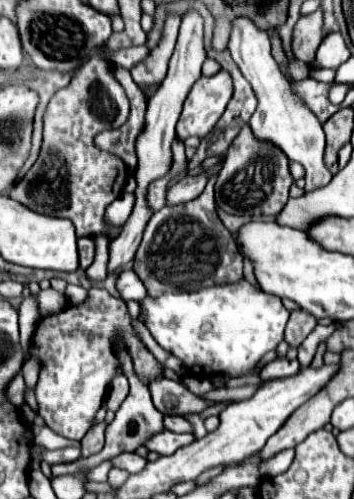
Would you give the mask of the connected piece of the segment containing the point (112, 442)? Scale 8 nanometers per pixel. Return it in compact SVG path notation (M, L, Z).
M116 336L116 344L114 344L114 350L116 350L116 356L122 364L122 370L130 382L130 394L126 396L126 400L122 402L122 406L118 408L114 420L108 424L108 430L106 430L106 446L104 450L100 450L100 454L94 454L90 458L80 458L78 462L72 462L72 464L58 464L58 466L52 466L52 476L62 476L62 474L76 474L78 470L82 468L94 468L98 466L100 462L108 460L108 458L116 458L120 456L122 452L134 452L136 448L144 446L146 440L150 440L152 436L156 436L158 432L164 430L164 414L154 406L152 398L150 398L150 390L148 386L144 386L144 382L138 378L138 374L134 372L134 364L132 364L132 356L128 352L128 348L124 346L122 342L122 336Z

